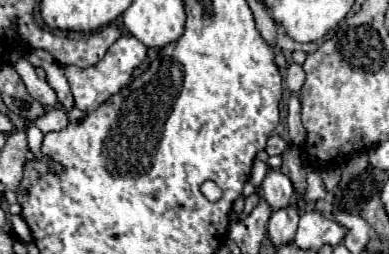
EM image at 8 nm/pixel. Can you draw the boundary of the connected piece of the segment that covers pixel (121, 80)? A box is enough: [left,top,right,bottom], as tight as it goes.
[65,36,147,112]

